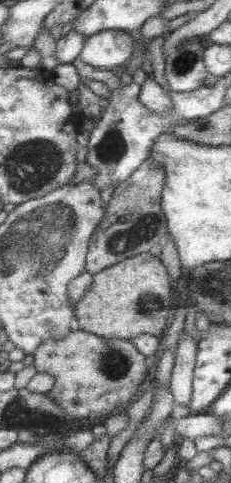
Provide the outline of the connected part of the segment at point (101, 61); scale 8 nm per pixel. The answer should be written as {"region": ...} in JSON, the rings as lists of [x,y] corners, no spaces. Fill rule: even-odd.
{"region":[[[105,29],[85,38],[79,59],[91,67],[114,70],[133,53],[133,34],[122,29]]]}

